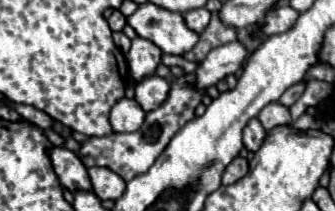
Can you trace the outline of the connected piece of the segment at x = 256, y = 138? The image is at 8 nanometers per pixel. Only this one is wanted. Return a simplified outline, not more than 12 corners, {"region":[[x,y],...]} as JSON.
{"region":[[249,120],[243,130],[243,144],[257,152],[267,138],[261,122]]}

